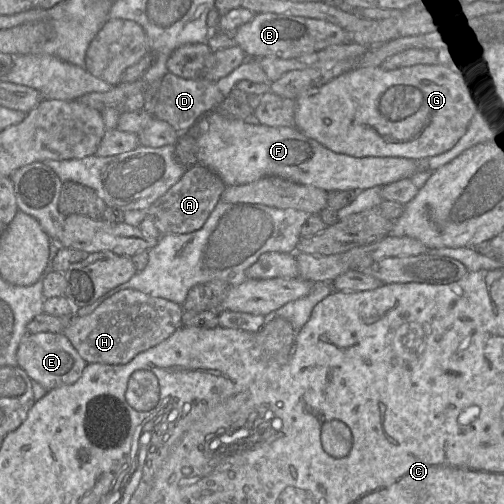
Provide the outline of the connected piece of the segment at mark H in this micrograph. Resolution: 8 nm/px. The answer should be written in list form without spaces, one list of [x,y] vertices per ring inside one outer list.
[[[123,289],[103,301],[91,314],[87,316],[72,315],[63,334],[88,364],[126,364],[139,353],[169,338],[182,325],[183,312],[182,305],[170,300],[150,296],[135,289]]]

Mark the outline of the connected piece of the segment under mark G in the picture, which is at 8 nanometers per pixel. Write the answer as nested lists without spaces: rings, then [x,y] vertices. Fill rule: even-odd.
[[[446,63],[394,70],[355,67],[303,92],[295,101],[295,127],[336,153],[419,160],[450,150],[466,133],[476,91],[466,76]]]

